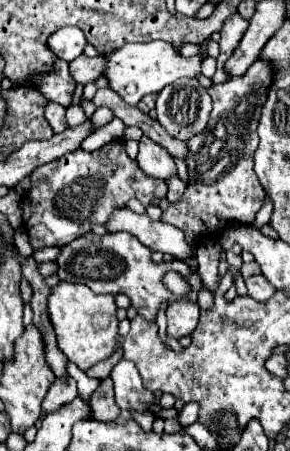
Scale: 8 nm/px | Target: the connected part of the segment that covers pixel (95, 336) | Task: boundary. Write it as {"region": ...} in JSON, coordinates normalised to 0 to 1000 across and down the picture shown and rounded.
{"region":[[[203,627],[162,659],[162,690],[190,729],[197,765],[279,823],[369,796],[403,765],[403,681],[390,654],[334,654],[293,627]]]}

